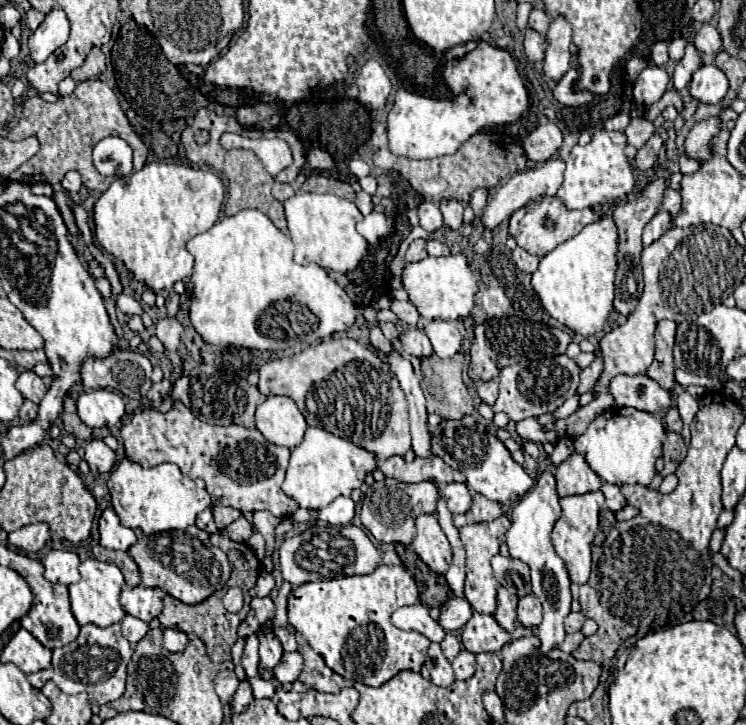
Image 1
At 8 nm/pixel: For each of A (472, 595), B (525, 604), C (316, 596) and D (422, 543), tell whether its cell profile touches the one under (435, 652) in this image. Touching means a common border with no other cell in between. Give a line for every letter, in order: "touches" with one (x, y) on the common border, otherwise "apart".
A: apart
B: apart
C: touches (426, 653)
D: apart

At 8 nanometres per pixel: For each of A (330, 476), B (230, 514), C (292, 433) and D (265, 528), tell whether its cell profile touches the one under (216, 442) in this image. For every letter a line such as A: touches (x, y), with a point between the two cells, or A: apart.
A: touches (284, 480)
B: touches (230, 507)
C: touches (270, 441)
D: touches (269, 511)

